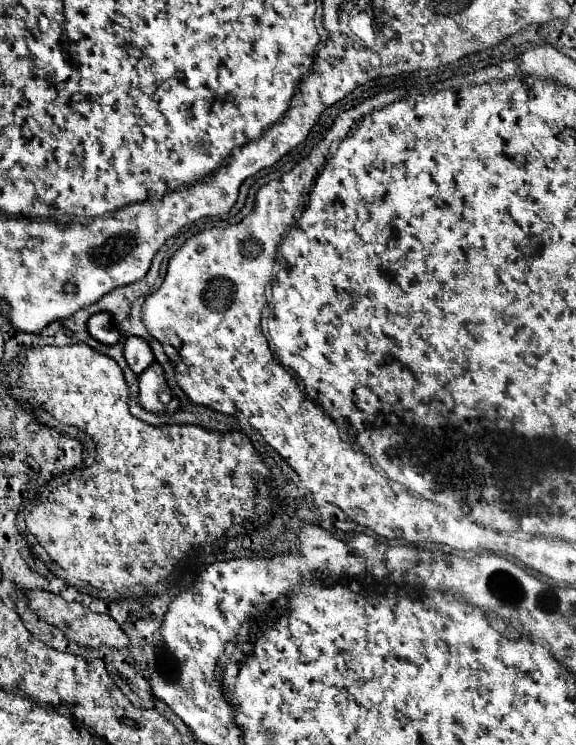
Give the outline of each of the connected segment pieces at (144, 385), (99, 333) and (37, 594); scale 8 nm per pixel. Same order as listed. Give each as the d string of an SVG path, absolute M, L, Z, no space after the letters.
M154 361L148 369L144 369L140 373L138 379L140 379L140 405L144 409L156 411L156 413L164 413L164 411L172 413L172 411L176 411L180 407L180 401L176 397L172 397L168 405L164 405L160 401L160 393L164 389L168 389L166 379L164 379L164 369L162 369L160 363Z
M106 311L94 313L88 319L88 331L92 337L96 337L100 343L106 343L106 345L114 345L120 339L120 331L118 331L114 319Z
M30 589L30 591L26 591L26 597L28 597L28 607L32 613L42 617L46 623L58 627L70 641L74 641L78 645L92 647L92 649L98 649L98 647L124 649L124 647L128 647L128 635L106 613L94 613L88 607L84 607L82 603L68 603L60 595L54 595L54 593L42 591L42 589Z

